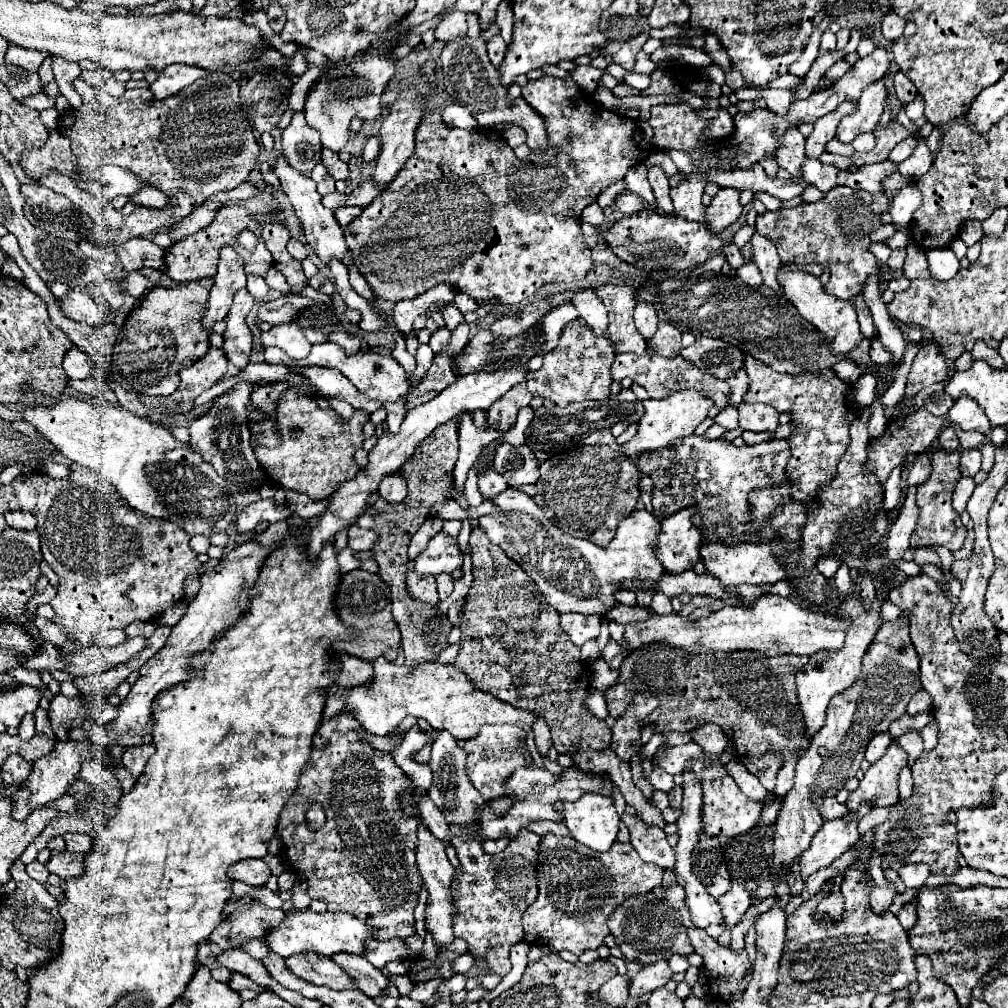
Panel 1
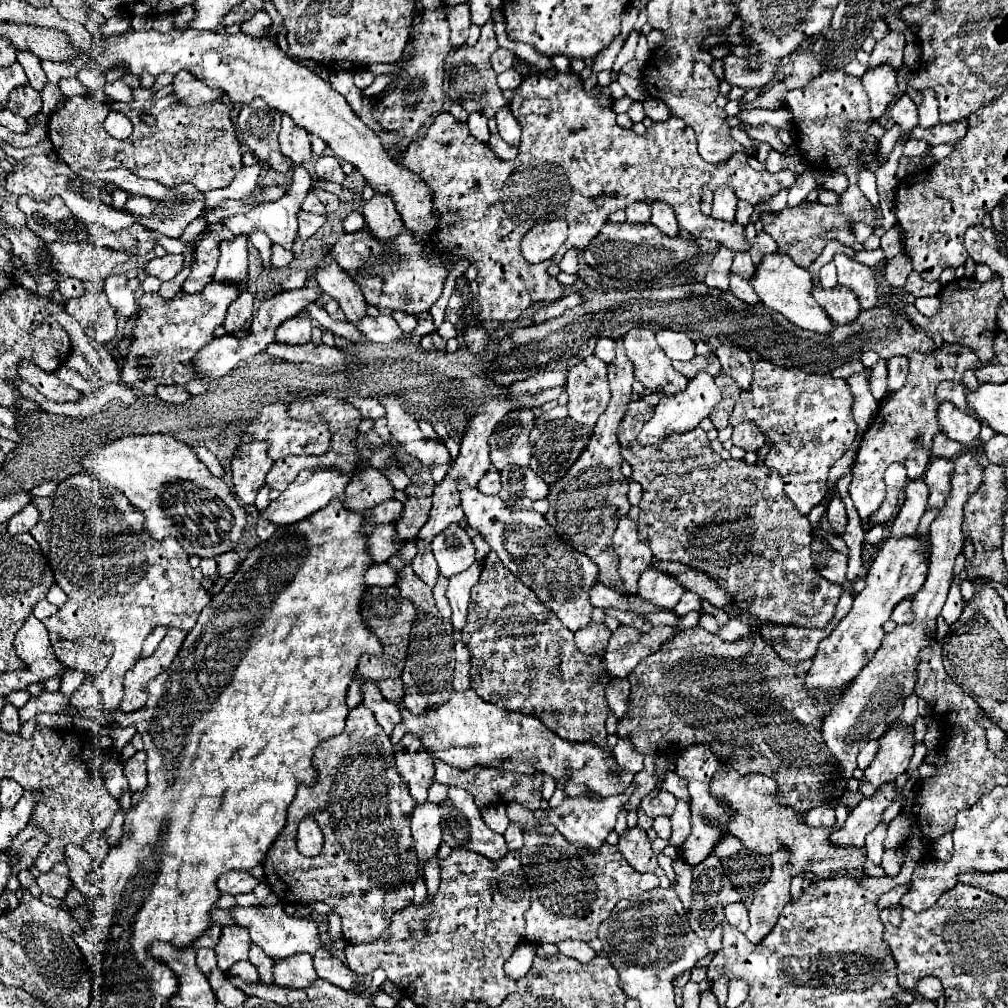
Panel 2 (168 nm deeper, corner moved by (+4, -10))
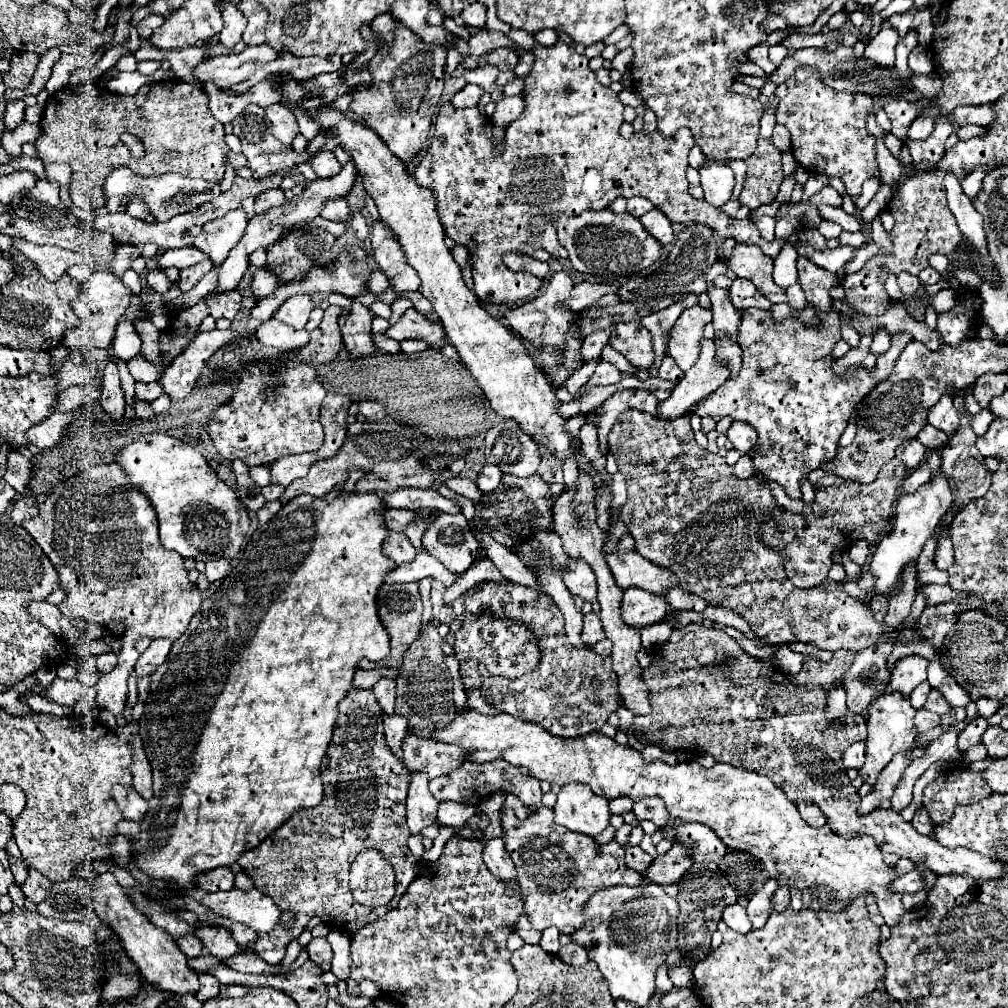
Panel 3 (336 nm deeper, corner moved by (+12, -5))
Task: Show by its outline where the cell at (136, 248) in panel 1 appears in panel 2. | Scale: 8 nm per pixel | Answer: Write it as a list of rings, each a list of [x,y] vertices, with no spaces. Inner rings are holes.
[[[166,254],[164,258],[150,260],[146,272],[160,280],[172,280],[184,268],[184,260],[184,254]]]

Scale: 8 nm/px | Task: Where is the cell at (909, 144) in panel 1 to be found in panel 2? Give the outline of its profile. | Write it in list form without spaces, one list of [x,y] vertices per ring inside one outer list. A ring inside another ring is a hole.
[[[914,138],[914,140],[908,140],[908,142],[906,142],[906,146],[904,146],[904,156],[920,158],[926,150],[928,150],[928,142]]]

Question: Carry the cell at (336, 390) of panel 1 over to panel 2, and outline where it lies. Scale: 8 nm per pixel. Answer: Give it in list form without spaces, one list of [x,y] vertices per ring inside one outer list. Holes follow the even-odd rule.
[[[348,398],[348,402],[352,402],[352,406],[356,406],[360,410],[362,418],[376,420],[376,418],[386,414],[384,406],[378,400],[374,400],[374,398]]]

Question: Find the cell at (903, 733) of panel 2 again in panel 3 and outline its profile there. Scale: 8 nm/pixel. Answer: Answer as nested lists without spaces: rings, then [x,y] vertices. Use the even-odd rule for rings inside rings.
[[[884,693],[880,695],[876,701],[872,701],[872,705],[868,707],[868,717],[866,717],[866,725],[868,725],[868,737],[866,737],[866,763],[860,769],[860,777],[864,779],[864,783],[874,785],[878,773],[890,763],[890,759],[898,753],[908,753],[912,749],[912,743],[918,735],[916,727],[914,727],[914,709],[908,701],[908,697],[900,695],[900,693]]]

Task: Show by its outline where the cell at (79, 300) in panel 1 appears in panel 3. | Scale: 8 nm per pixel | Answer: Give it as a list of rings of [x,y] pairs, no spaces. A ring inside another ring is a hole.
[[[98,271],[98,273],[92,273],[88,283],[80,287],[80,297],[72,303],[72,311],[80,317],[78,329],[88,331],[94,347],[106,349],[114,339],[114,329],[120,315],[126,311],[128,305],[130,305],[130,289],[124,287],[116,275],[108,271]]]

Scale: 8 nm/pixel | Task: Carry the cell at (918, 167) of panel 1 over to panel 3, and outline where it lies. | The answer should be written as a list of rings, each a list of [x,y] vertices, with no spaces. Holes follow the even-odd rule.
[[[964,125],[964,127],[958,127],[958,139],[964,141],[964,139],[970,139],[970,137],[976,137],[976,135],[982,135],[986,129],[980,127],[980,125]]]

